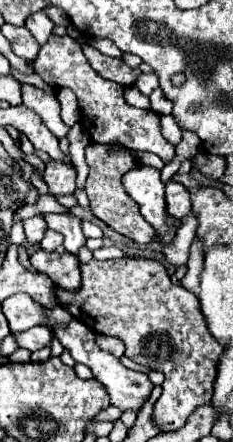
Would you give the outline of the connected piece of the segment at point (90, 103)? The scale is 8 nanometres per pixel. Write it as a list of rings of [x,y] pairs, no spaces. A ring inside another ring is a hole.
[[[52,35],[46,45],[42,45],[38,59],[34,61],[34,71],[54,89],[70,87],[82,111],[82,127],[88,131],[90,139],[96,143],[120,143],[136,151],[156,153],[164,163],[170,163],[176,155],[176,147],[168,143],[160,133],[160,115],[148,109],[132,107],[124,101],[122,85],[102,79],[88,63],[82,53],[82,47],[72,37]]]

